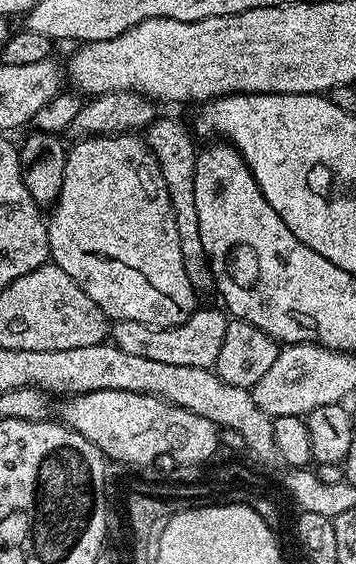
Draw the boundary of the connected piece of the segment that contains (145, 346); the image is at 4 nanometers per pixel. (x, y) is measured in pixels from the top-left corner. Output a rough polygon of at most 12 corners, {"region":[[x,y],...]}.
{"region":[[195,309],[179,327],[117,320],[109,338],[136,357],[213,368],[230,319]]}

